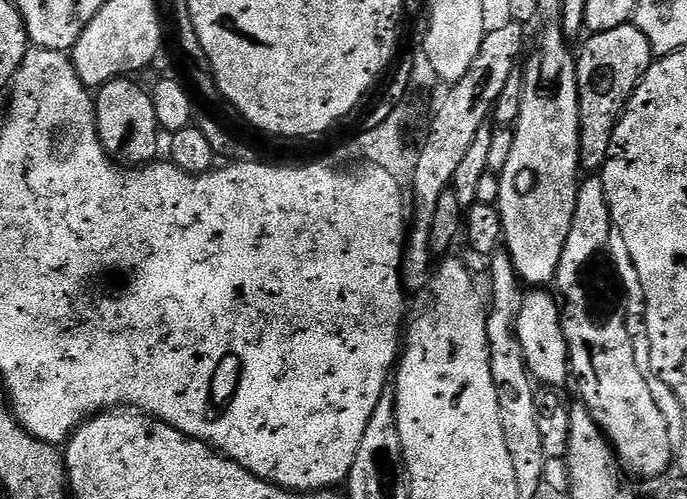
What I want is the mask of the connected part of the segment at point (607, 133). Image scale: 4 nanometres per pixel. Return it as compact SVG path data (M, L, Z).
M635 23L614 26L614 30L593 32L576 56L578 106L580 107L580 166L585 173L596 174L603 169L610 154L614 130L634 90L654 63L652 47Z

